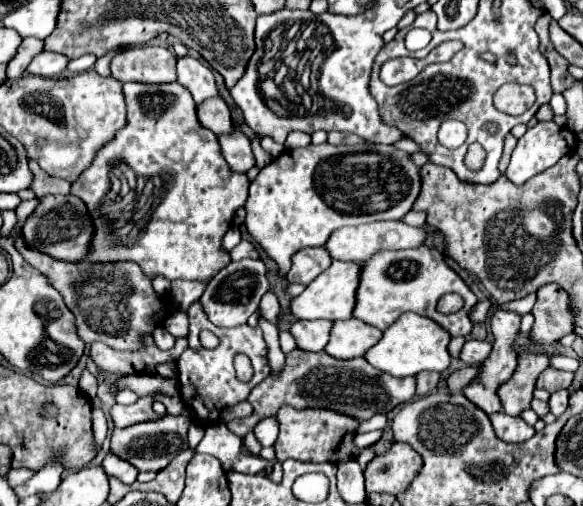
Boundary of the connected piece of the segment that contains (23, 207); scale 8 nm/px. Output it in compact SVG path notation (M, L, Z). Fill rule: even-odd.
M28 200L28 202L22 202L18 208L16 208L16 218L18 218L18 222L16 222L16 228L20 228L22 224L24 224L24 220L28 218L28 214L34 210L34 206L38 204L38 200Z

